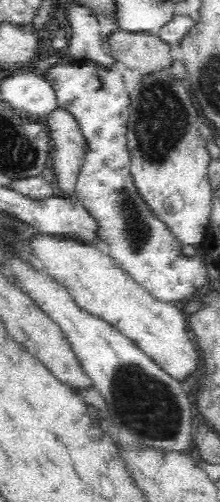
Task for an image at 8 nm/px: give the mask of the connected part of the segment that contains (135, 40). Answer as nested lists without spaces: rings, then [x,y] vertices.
[[[120,27],[107,35],[108,51],[112,58],[124,63],[128,69],[138,69],[142,75],[154,73],[156,71],[169,70],[172,65],[170,58],[170,48],[159,35],[148,32],[132,33],[120,29]]]

